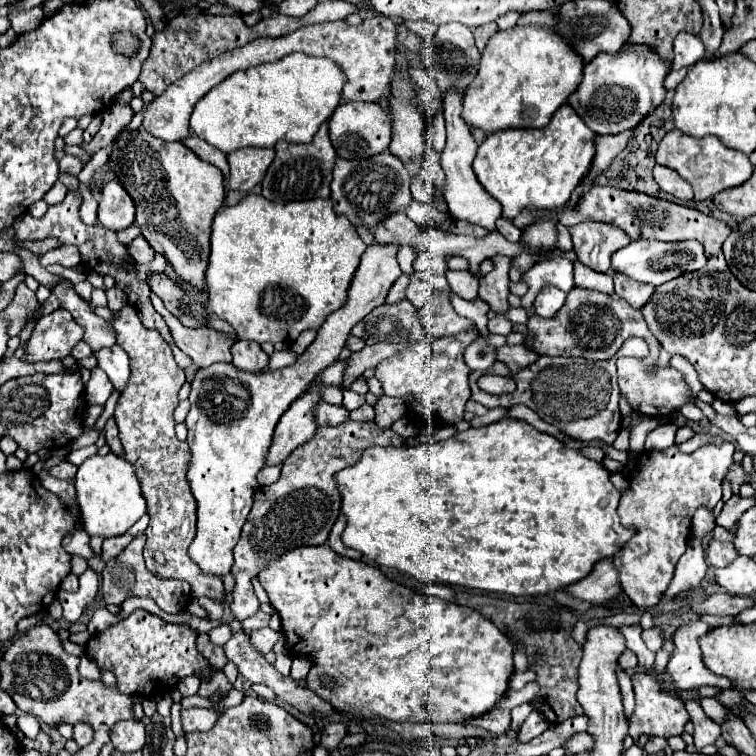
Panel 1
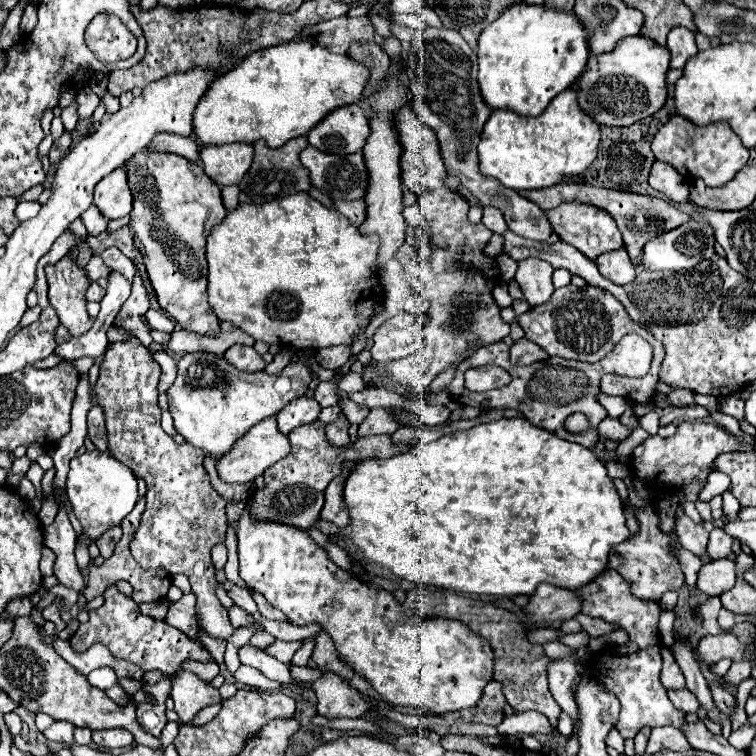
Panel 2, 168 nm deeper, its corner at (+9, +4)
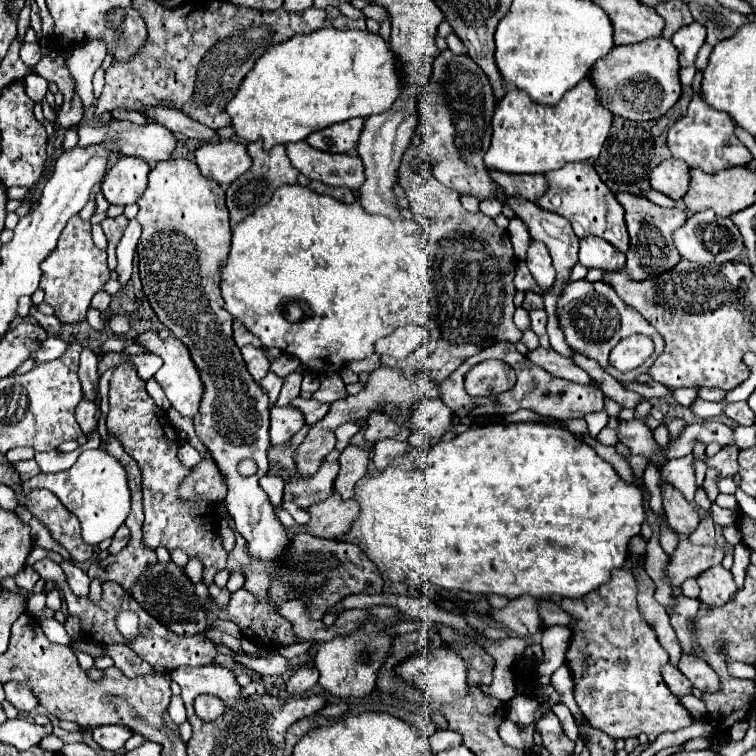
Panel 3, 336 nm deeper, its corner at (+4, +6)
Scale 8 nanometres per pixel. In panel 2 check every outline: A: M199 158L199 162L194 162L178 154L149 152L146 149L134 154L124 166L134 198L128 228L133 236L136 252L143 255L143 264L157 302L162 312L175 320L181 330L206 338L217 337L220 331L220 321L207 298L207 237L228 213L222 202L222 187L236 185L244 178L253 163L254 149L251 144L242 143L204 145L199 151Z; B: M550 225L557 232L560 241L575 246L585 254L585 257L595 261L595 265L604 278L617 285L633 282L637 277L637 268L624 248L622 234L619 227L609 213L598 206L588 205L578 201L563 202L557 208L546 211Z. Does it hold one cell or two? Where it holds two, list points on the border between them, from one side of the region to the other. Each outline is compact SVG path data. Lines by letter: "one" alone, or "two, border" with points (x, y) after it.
A: two, border (199, 162), (201, 168), (221, 187)
B: two, border (623, 247), (606, 250), (600, 253), (594, 260)

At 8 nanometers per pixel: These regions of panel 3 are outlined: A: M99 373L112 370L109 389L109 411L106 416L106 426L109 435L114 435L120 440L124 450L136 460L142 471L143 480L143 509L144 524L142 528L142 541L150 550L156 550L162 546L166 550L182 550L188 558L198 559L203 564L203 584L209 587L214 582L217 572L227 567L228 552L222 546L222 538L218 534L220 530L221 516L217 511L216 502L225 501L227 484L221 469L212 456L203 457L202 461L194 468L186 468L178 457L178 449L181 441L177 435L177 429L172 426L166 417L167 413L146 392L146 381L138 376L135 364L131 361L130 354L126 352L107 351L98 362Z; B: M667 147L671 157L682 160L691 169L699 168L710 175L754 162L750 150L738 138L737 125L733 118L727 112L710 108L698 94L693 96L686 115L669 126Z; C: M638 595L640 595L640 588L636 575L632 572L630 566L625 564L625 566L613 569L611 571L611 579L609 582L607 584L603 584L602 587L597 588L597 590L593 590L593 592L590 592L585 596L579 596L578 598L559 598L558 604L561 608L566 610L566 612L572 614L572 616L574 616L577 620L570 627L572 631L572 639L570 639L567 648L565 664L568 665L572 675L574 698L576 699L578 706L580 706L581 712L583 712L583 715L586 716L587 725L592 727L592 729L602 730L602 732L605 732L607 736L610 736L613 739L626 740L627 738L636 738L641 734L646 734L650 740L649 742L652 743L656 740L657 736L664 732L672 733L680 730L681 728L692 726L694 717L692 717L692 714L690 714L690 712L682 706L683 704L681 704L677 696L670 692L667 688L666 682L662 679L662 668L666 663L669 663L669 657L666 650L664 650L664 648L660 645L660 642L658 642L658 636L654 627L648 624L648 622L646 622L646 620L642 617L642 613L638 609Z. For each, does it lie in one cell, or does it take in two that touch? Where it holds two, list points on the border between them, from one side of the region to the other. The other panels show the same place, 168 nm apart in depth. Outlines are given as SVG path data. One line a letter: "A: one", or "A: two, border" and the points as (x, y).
A: two, border (195, 468), (182, 481), (178, 494), (182, 498), (205, 498), (212, 499), (215, 502)
B: one
C: one

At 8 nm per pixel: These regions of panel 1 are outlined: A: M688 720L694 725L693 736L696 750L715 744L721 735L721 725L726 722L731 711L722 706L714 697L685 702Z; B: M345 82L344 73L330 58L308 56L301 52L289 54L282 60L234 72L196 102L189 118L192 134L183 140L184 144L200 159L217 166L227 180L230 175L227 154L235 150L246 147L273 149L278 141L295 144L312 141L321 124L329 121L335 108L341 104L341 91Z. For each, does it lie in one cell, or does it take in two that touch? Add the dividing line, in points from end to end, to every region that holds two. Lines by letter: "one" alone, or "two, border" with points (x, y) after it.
A: two, border (698, 700), (701, 710), (720, 725)
B: two, border (192, 134), (197, 135), (226, 154)

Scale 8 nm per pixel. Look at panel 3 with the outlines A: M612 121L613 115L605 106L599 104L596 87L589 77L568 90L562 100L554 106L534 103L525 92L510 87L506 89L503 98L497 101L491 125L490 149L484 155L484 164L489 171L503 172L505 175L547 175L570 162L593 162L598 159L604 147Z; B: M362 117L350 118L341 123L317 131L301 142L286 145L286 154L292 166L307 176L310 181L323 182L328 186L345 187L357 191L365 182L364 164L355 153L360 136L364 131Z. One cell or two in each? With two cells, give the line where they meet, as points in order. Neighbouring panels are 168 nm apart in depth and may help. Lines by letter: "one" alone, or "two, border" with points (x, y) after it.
A: one
B: two, border (305, 141), (313, 147), (324, 151), (353, 152)

